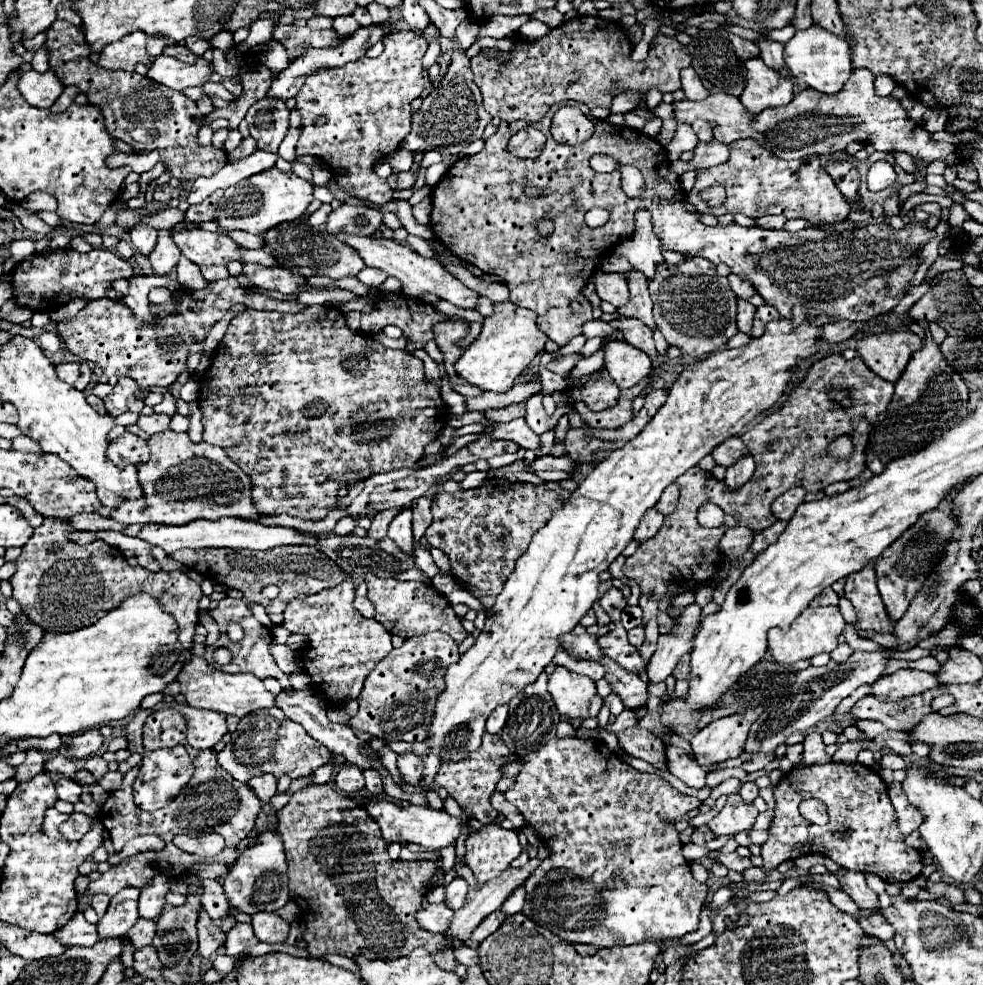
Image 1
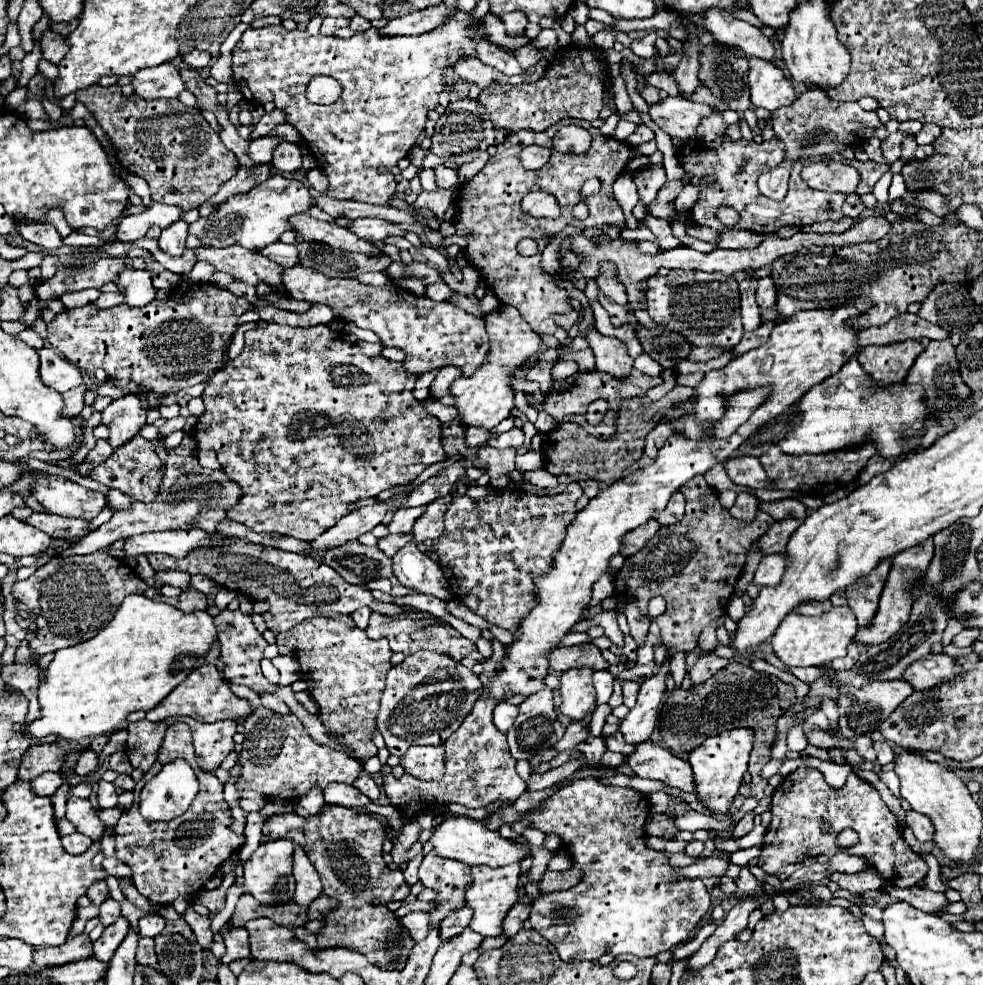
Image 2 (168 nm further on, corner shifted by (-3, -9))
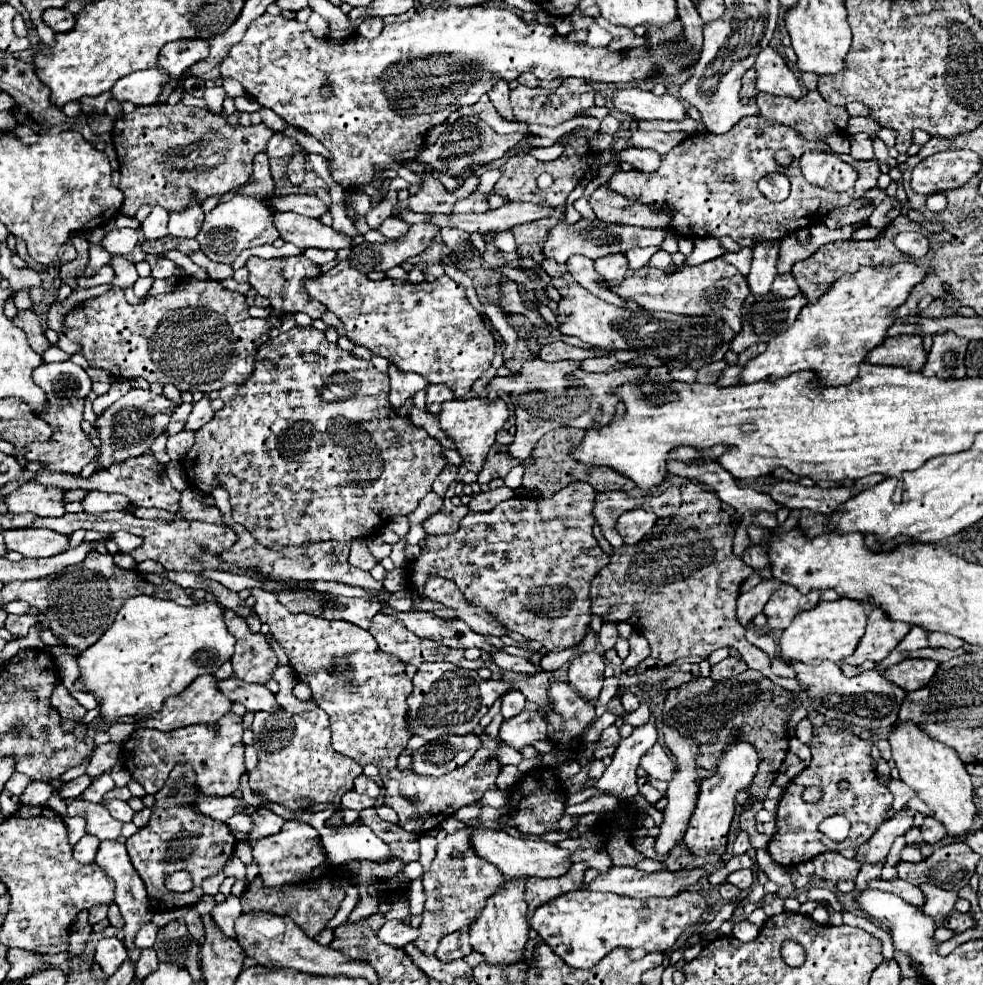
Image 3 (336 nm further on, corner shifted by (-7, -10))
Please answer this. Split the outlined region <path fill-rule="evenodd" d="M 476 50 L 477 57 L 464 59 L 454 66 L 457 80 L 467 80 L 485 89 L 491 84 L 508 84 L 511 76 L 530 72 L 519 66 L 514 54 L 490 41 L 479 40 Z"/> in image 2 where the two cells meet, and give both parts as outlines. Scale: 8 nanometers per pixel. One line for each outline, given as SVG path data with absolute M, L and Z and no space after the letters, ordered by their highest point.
M479 40L476 50L478 60L481 60L483 64L492 66L492 68L499 70L499 72L503 72L503 74L509 77L521 74L526 75L530 72L519 66L517 58L513 56L514 54L500 48L498 45L492 44L490 41Z
M477 57L459 61L454 66L454 73L457 80L467 80L467 82L476 84L481 89L489 88L491 84L508 84L510 78L492 66L483 64Z

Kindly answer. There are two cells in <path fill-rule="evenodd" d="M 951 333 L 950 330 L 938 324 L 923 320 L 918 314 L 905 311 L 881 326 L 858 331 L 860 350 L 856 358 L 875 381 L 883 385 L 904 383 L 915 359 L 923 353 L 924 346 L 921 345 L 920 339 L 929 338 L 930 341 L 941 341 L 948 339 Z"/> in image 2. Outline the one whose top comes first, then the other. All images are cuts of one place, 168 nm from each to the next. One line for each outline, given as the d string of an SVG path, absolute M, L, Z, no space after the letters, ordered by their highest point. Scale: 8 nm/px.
M905 311L881 326L858 331L858 346L865 348L869 345L885 345L907 339L920 341L921 338L941 341L948 339L951 333L938 324L923 320L918 314Z
M907 339L885 345L869 345L860 348L857 361L883 385L904 383L915 359L923 353L924 346L918 340Z

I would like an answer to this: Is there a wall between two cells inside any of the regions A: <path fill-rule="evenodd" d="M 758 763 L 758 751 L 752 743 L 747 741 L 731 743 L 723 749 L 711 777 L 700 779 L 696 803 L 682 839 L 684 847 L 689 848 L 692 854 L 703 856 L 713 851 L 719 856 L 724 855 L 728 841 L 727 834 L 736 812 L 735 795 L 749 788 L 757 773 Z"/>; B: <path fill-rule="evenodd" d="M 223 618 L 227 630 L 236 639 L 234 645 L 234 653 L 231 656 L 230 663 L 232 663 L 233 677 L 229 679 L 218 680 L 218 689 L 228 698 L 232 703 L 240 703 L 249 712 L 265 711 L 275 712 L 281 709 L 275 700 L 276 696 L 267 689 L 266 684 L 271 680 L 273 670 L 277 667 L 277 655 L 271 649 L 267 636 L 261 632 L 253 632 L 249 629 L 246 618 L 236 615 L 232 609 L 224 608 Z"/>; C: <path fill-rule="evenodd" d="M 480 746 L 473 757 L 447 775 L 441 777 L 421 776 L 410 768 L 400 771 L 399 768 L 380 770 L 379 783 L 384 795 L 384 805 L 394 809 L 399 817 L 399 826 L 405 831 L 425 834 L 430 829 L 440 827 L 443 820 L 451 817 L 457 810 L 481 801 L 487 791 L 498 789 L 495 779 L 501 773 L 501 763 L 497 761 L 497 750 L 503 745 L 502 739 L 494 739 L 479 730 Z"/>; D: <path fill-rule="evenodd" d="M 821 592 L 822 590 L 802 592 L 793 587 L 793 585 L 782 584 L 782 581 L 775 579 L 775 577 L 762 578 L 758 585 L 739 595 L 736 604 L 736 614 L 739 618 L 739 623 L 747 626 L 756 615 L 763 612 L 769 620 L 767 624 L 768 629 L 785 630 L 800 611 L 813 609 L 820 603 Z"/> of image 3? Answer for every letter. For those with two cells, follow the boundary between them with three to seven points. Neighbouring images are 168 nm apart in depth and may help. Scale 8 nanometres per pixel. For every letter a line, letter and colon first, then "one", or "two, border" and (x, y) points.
A: one
B: two, border (234, 676), (242, 681), (257, 682), (265, 685)
C: one
D: two, border (782, 584), (770, 595), (763, 606), (763, 611)

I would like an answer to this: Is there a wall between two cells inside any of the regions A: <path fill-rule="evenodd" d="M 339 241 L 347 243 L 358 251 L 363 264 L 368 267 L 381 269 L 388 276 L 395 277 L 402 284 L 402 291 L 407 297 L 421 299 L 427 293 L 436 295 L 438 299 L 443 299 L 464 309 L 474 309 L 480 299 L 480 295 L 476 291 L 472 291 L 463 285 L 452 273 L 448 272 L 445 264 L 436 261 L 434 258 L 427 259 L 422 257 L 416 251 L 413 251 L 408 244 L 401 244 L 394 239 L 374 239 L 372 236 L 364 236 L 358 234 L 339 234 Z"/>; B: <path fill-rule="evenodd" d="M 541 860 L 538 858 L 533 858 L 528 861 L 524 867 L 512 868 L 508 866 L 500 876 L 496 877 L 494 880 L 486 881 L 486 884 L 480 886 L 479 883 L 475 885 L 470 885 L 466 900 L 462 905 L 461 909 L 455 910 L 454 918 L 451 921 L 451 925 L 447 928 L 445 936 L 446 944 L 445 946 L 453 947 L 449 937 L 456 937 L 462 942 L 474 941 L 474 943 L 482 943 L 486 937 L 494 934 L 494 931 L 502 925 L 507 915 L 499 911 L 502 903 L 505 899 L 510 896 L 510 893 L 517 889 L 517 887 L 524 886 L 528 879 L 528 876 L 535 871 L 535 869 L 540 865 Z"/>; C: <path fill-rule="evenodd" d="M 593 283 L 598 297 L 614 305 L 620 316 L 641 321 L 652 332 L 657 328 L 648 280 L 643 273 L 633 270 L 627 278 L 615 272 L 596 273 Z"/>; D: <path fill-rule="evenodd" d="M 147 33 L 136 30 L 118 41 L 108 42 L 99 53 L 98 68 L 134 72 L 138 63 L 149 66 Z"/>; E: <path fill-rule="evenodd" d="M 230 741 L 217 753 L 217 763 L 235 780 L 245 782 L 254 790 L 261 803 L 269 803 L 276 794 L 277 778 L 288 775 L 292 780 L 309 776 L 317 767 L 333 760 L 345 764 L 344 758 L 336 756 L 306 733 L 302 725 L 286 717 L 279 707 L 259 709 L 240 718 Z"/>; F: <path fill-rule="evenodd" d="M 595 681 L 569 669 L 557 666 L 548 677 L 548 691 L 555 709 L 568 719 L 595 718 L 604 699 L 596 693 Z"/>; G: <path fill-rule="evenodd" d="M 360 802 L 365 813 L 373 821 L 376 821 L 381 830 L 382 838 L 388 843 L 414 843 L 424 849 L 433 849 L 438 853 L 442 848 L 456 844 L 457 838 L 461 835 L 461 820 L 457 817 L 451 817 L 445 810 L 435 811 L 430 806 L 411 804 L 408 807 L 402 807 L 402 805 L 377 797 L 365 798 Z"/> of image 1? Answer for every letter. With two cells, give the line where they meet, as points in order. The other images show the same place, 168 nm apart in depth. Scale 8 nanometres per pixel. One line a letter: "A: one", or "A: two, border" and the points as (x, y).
A: one
B: two, border (498, 910), (490, 912), (472, 930), (469, 938)
C: two, border (627, 278), (628, 297), (625, 303), (618, 309)
D: one
E: two, border (277, 777), (269, 772), (265, 772), (261, 775), (253, 776), (246, 783)
F: one
G: one

